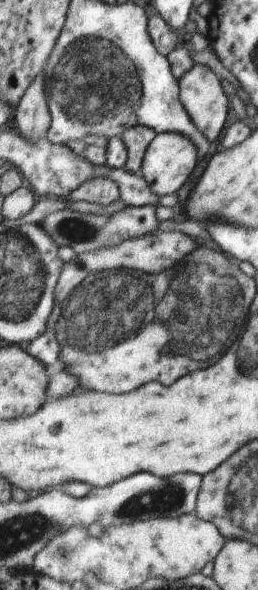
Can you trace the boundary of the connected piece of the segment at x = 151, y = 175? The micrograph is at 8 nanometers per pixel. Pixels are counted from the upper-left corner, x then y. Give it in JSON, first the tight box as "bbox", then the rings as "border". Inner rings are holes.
{"bbox":[139,133,197,195],"border":[[[157,133],[143,155],[139,174],[145,179],[145,183],[149,185],[149,188],[155,195],[177,194],[177,189],[185,183],[185,179],[189,177],[191,169],[195,167],[195,161],[197,161],[197,147],[187,137],[179,135],[179,133]]]}

